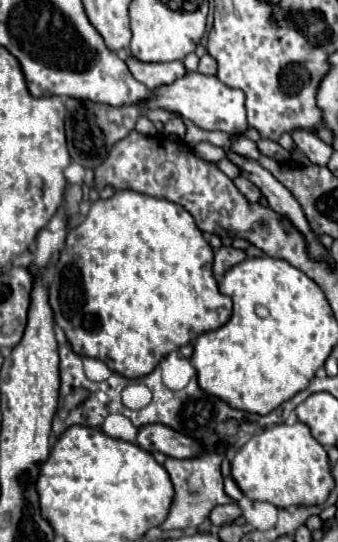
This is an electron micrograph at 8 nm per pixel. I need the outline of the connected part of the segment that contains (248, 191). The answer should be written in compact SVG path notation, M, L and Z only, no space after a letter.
M240 176L240 178L236 178L234 180L234 184L238 186L238 190L250 200L250 202L260 202L262 200L262 192L258 190L258 186L254 186L250 180L246 180L244 176Z

